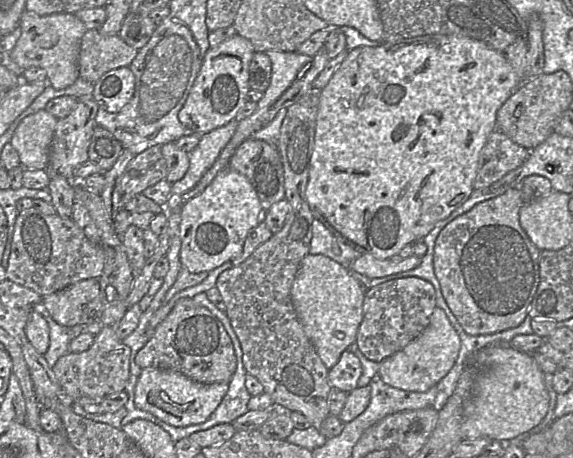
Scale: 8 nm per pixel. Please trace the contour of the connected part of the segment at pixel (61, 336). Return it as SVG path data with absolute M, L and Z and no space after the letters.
M42 303L34 305L33 312L38 312L45 317L49 324L50 344L44 357L48 364L53 368L56 362L69 352L70 342L81 334L84 325L62 326L56 323L49 315Z

